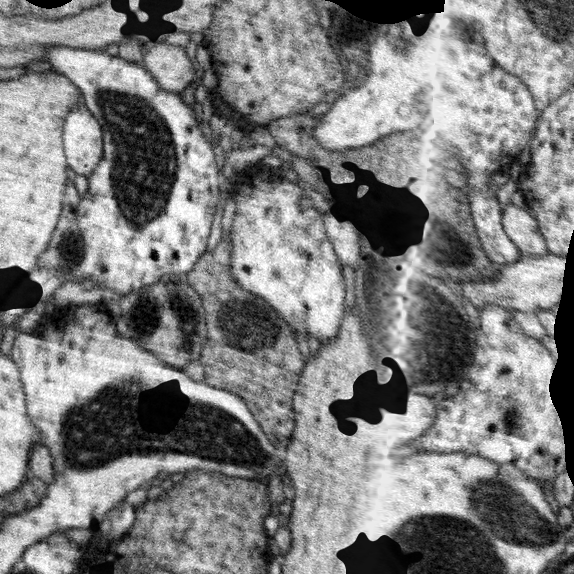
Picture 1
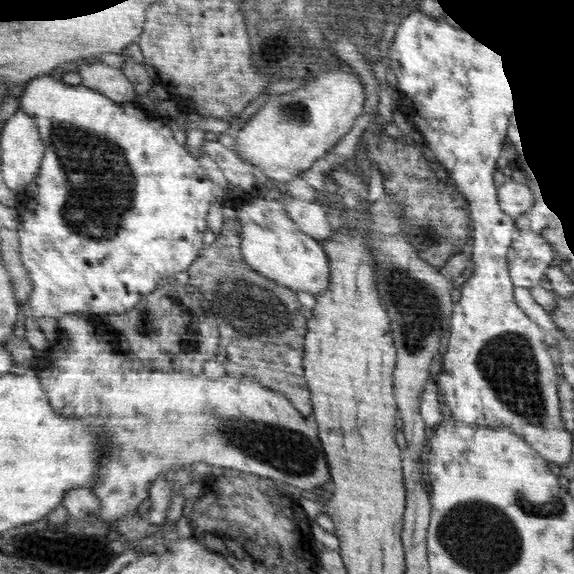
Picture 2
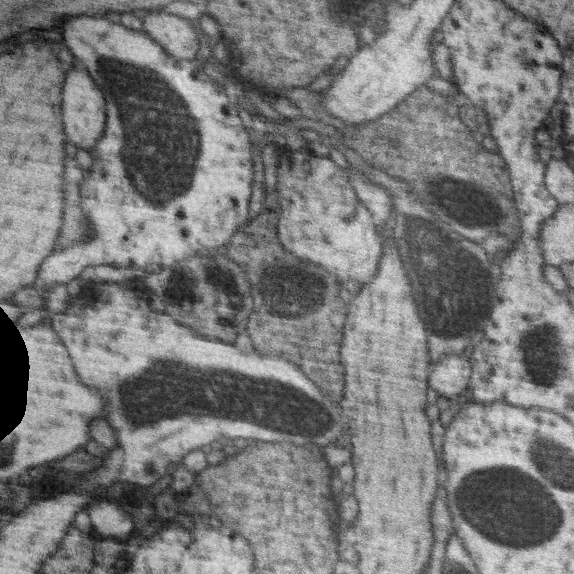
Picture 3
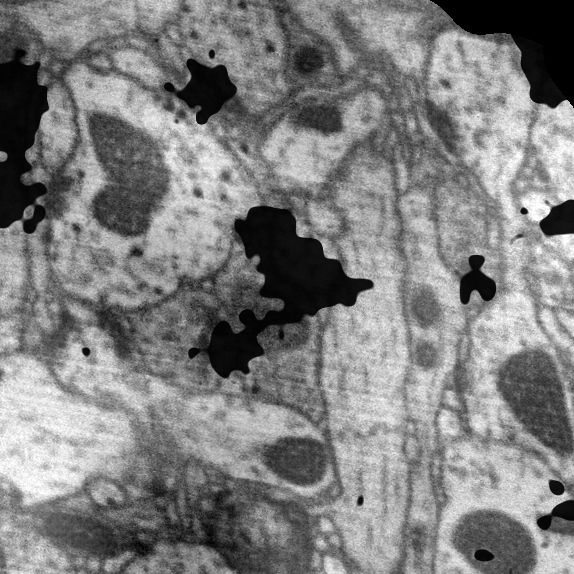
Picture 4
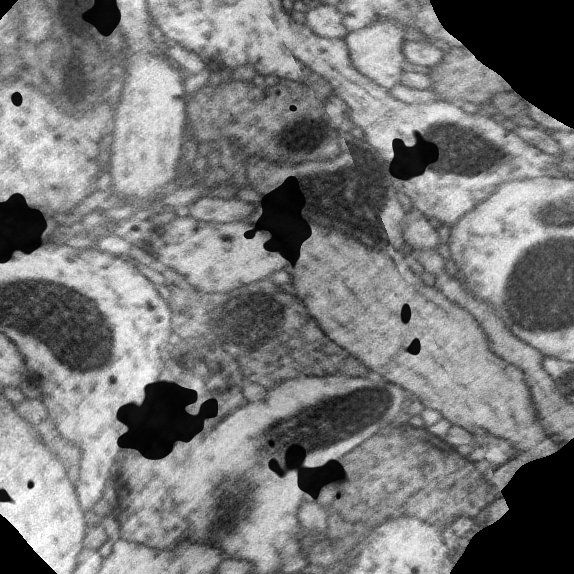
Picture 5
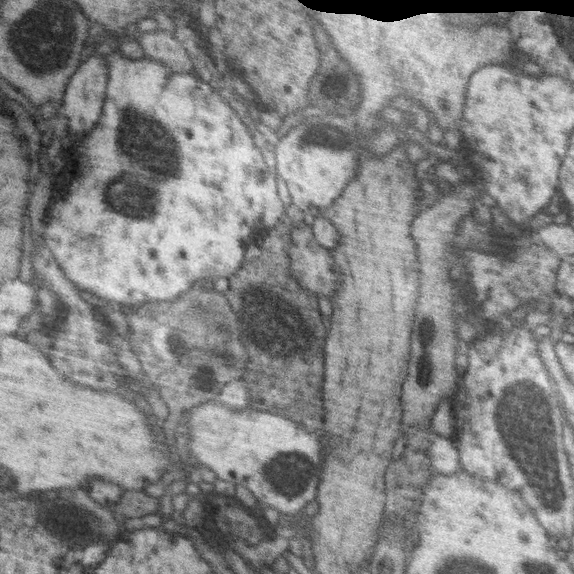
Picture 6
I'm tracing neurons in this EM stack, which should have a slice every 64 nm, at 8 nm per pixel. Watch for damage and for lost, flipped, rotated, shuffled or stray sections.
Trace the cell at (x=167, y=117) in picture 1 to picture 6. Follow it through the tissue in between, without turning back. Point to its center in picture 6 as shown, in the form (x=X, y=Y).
(x=120, y=230)

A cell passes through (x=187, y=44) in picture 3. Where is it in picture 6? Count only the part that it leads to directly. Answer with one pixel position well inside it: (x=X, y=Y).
(x=163, y=46)

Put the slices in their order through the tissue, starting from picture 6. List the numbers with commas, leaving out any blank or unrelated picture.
6, 4, 2, 5, 3, 1

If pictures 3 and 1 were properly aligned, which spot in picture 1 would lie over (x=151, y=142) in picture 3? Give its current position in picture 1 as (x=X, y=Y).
(x=137, y=166)

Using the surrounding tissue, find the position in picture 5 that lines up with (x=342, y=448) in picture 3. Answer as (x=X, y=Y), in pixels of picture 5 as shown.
(x=408, y=403)

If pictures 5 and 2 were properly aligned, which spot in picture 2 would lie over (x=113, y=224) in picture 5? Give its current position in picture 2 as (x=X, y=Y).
(x=225, y=155)

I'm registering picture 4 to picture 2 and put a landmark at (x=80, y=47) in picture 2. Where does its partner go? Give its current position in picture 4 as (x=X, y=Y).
(x=115, y=30)

